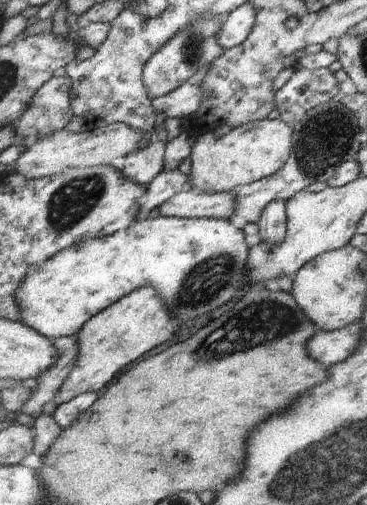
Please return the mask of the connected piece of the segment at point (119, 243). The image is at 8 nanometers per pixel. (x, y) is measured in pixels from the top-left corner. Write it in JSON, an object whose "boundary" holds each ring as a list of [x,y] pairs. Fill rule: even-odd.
{"boundary":[[[152,215],[143,220],[135,220],[135,222],[122,231],[117,231],[115,234],[110,234],[106,237],[92,238],[84,240],[75,246],[67,247],[65,250],[58,252],[57,255],[47,259],[43,264],[33,265],[27,269],[26,275],[22,278],[22,281],[16,286],[16,301],[19,305],[21,314],[20,320],[31,327],[33,330],[40,332],[46,337],[74,337],[81,332],[81,329],[88,323],[96,314],[105,310],[107,307],[111,307],[113,303],[121,300],[124,296],[131,294],[141,287],[148,287],[153,285],[157,292],[164,298],[166,307],[169,312],[178,318],[179,322],[185,322],[185,320],[191,320],[191,318],[199,318],[223,304],[227,304],[238,288],[245,288],[246,274],[248,272],[248,258],[250,248],[245,242],[245,233],[241,229],[235,228],[229,219],[216,219],[216,218],[202,218],[202,219],[190,219],[187,217],[168,217],[168,216],[156,216]]]}

